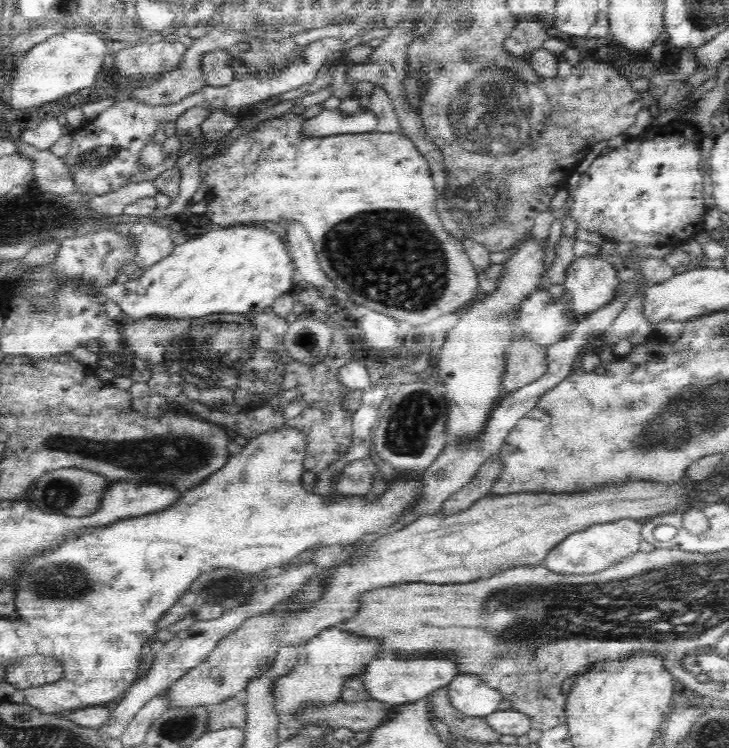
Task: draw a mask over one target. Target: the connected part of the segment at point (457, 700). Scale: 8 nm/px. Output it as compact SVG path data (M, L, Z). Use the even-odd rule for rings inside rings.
M459 673L453 676L449 690L450 700L458 710L468 716L485 718L489 714L502 710L500 704L504 702L504 693L499 688L484 684L477 675Z

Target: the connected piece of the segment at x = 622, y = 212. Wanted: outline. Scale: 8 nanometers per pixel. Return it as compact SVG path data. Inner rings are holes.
M674 120L670 121L667 125L649 126L642 134L635 138L629 137L624 144L620 144L617 148L609 148L602 154L598 155L594 161L588 166L588 170L584 174L574 176L570 183L570 199L568 206L571 208L570 214L576 220L577 224L580 224L582 228L596 232L605 240L618 242L637 242L638 247L644 246L678 246L679 243L687 238L692 238L696 232L698 232L703 224L704 217L709 211L708 207L704 203L704 175L707 171L707 160L702 158L702 152L700 152L699 143L702 140L702 135L697 130L694 124L687 122L686 120Z

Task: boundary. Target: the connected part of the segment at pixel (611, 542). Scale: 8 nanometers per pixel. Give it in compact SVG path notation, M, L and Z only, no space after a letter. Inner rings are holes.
M624 520L598 524L564 537L564 540L555 544L546 553L542 564L550 572L555 572L556 574L566 576L592 574L593 572L606 570L606 568L612 568L612 566L624 562L628 556L640 552L640 542L642 540L640 521Z

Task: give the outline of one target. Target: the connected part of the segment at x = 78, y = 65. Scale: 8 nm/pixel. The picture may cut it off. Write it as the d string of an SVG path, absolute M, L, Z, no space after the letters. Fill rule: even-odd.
M72 26L23 53L19 57L20 60L13 64L10 98L12 107L32 110L36 106L42 106L42 102L90 86L96 75L101 72L100 68L103 68L108 40L109 37L102 32L94 29L82 30L80 26L78 28Z

